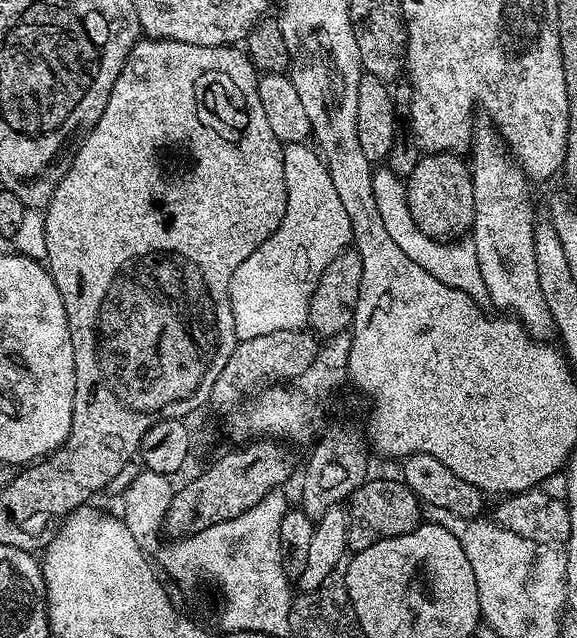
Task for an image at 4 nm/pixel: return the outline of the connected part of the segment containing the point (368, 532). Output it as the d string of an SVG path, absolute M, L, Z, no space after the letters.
M364 479L363 485L349 497L347 509L347 547L352 553L365 550L385 538L400 536L418 528L421 523L421 501L402 479Z

